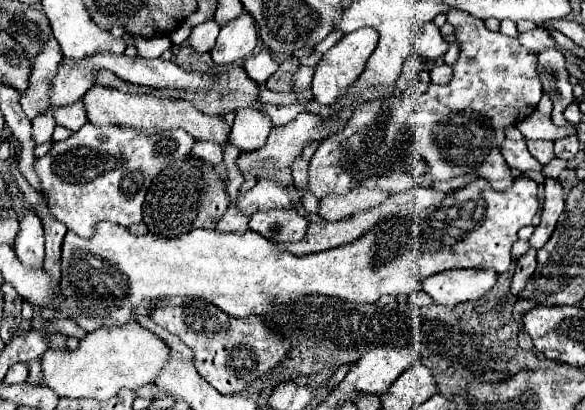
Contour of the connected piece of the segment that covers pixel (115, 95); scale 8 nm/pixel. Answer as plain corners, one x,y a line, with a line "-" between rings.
91,86
87,94
83,96
87,120
95,126
129,126
141,132
163,132
171,128
183,128
187,130
195,140
209,140
223,144
229,140
231,128
225,124
221,116
209,116
199,112
191,102
187,100
165,100
157,98
153,94
127,94
121,90
113,88
103,88
103,86

